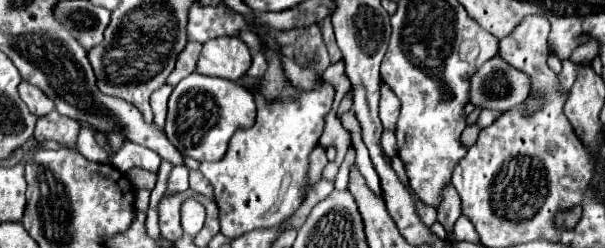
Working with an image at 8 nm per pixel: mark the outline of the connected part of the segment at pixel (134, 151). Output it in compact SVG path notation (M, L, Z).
M126 140L120 150L116 152L116 156L112 158L112 164L122 170L122 172L128 172L130 168L144 168L144 170L150 170L154 174L158 174L160 170L160 158L156 152L144 148L144 146L138 146L130 140Z

